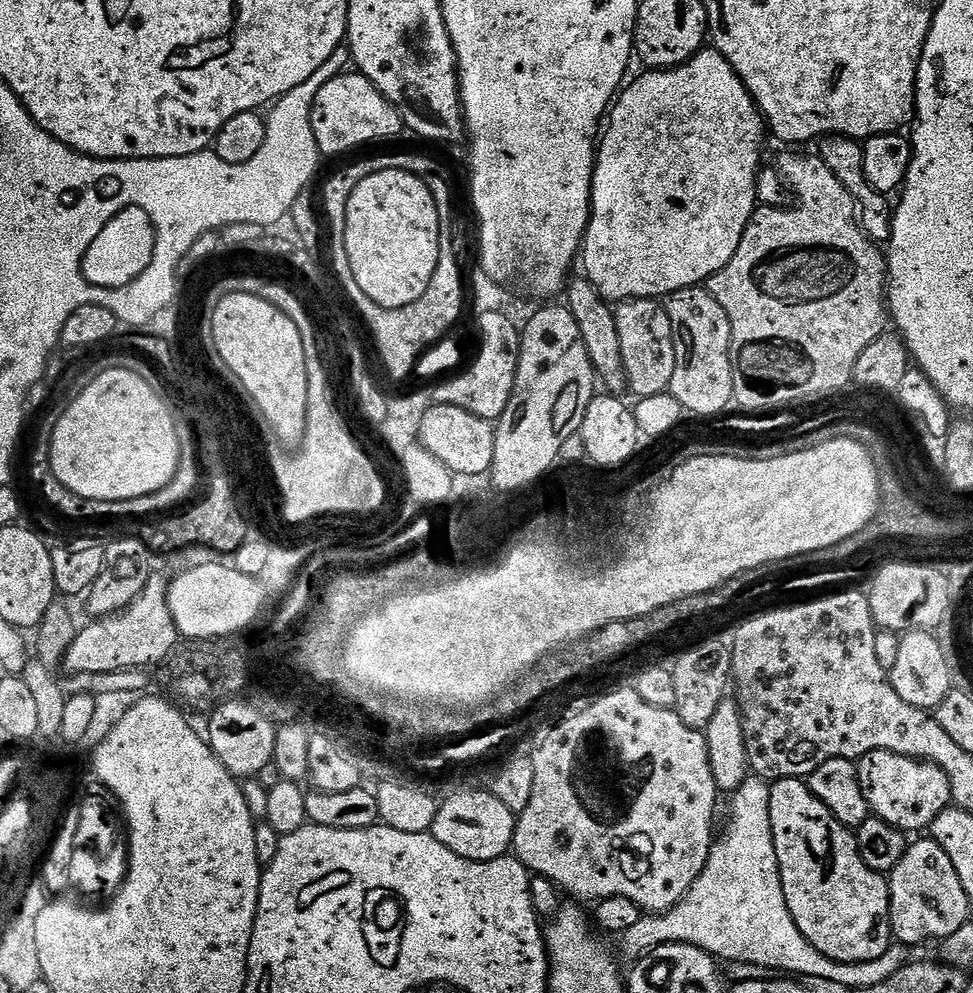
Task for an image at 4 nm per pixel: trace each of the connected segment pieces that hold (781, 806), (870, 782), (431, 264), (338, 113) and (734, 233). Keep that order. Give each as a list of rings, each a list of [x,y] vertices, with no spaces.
[[[795,776],[777,780],[770,787],[770,830],[774,830],[782,894],[786,894],[790,918],[794,918],[794,926],[798,926],[806,942],[834,962],[853,964],[882,958],[894,942],[888,881],[863,861],[856,841],[857,833],[838,822],[838,818],[834,818],[834,814],[830,814],[823,802],[808,789],[807,783]]]
[[[874,750],[861,756],[856,764],[858,782],[873,817],[899,828],[905,834],[931,829],[934,818],[952,804],[950,778],[937,764],[915,760],[886,750]]]
[[[386,169],[358,182],[344,211],[344,249],[346,258],[350,258],[354,282],[358,282],[362,294],[383,308],[401,308],[410,306],[410,302],[418,302],[418,298],[426,294],[426,286],[430,286],[430,278],[434,278],[434,270],[438,266],[442,239],[440,228],[442,222],[438,218],[434,198],[427,183],[416,173]]]
[[[355,70],[330,78],[326,86],[318,90],[310,122],[314,126],[314,138],[325,157],[340,156],[351,148],[372,144],[375,140],[388,140],[405,131],[404,120],[394,105]]]
[[[705,46],[677,68],[644,70],[641,73],[632,85],[629,83],[617,95],[607,113],[606,127],[599,137],[596,149],[596,168],[592,172],[592,213],[582,245],[583,275],[595,286],[601,298],[609,302],[667,298],[683,288],[703,285],[714,274],[718,274],[718,270],[722,270],[722,266],[726,266],[730,258],[734,258],[734,250],[738,250],[738,242],[742,242],[742,234],[758,207],[756,177],[762,168],[760,151],[764,148],[766,125],[756,101],[748,93],[742,78],[738,78],[727,58],[717,52],[715,47]]]

